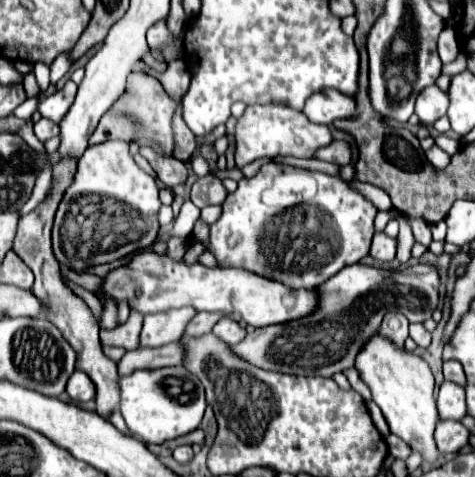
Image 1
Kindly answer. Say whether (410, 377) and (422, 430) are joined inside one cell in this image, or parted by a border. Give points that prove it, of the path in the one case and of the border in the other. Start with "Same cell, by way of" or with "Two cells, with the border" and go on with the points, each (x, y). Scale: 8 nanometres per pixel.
Same cell, by way of (413, 415)

